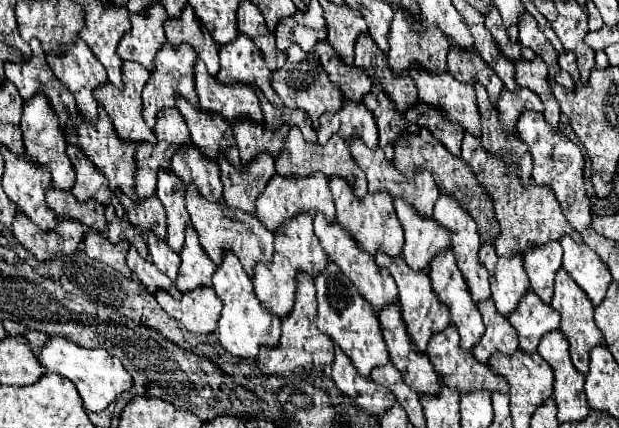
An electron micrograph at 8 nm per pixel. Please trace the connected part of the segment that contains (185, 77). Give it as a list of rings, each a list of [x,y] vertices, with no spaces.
[[[163,45],[163,49],[155,57],[155,71],[151,73],[149,83],[143,89],[143,119],[149,129],[155,129],[157,113],[163,109],[175,107],[175,97],[185,97],[195,109],[199,109],[199,99],[195,93],[195,51],[191,45],[181,45],[181,47],[171,47]]]

